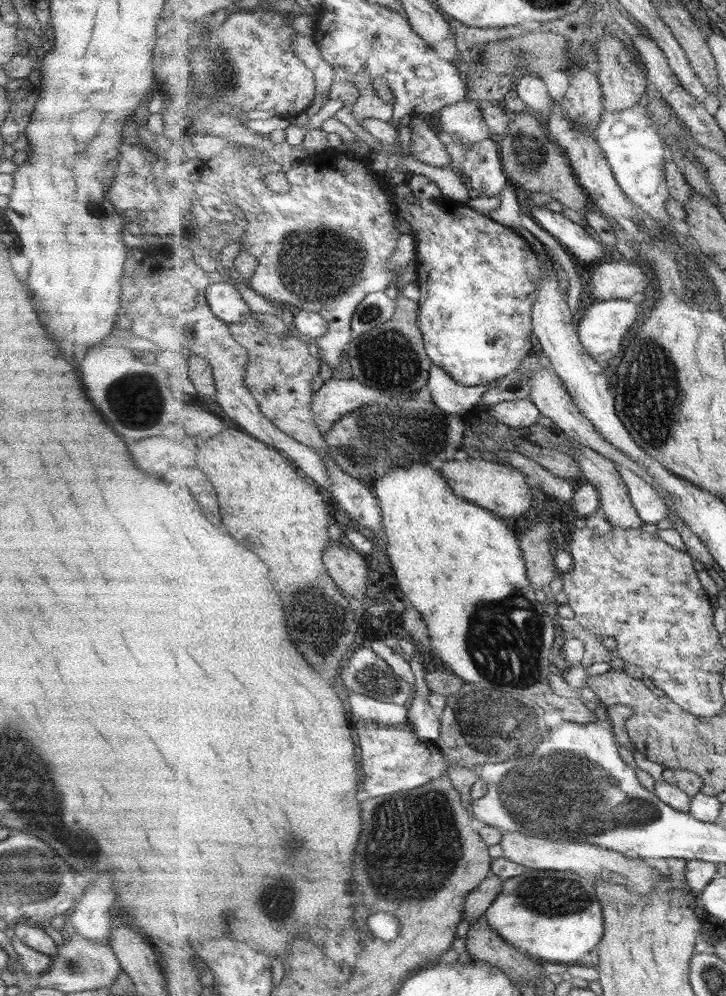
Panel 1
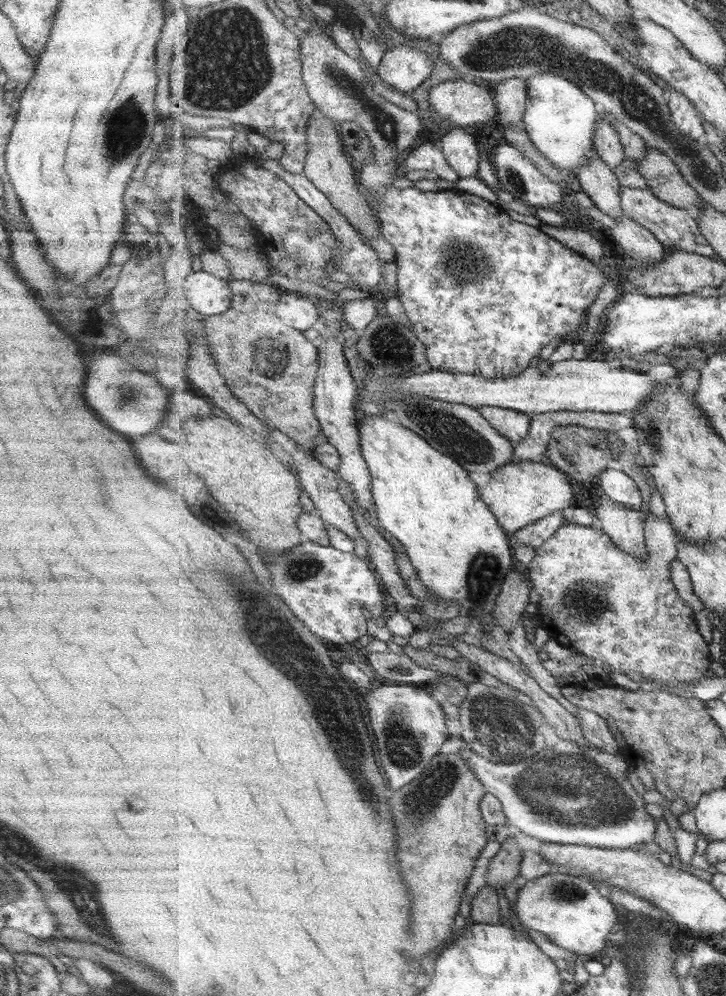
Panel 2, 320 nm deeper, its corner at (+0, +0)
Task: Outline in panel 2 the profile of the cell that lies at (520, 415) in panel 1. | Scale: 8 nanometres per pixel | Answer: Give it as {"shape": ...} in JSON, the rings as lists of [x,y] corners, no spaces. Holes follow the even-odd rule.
{"shape":[[[493,405],[480,407],[483,415],[498,431],[514,444],[521,442],[530,431],[532,417],[523,412]]]}

